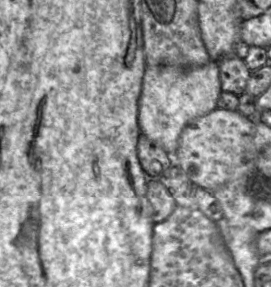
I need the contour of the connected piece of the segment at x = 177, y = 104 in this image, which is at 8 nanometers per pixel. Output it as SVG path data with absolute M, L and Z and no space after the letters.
M209 61L193 68L177 66L146 66L138 102L138 126L141 134L157 142L174 157L180 134L191 121L217 108L221 94L219 65Z

